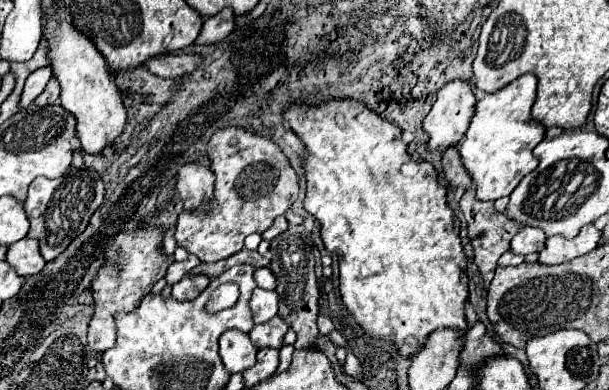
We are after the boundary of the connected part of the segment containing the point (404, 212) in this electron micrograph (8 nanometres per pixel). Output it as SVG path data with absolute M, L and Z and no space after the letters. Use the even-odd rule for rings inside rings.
M333 99L323 105L295 103L283 111L283 121L305 147L307 197L303 205L319 221L325 249L337 253L341 299L355 321L373 337L395 341L405 357L417 353L435 329L451 327L465 333L463 307L469 291L463 269L467 269L467 259L459 241L457 217L447 205L447 187L437 181L437 169L421 163L417 175L403 175L401 167L411 161L411 155L401 139L401 129L355 99Z

